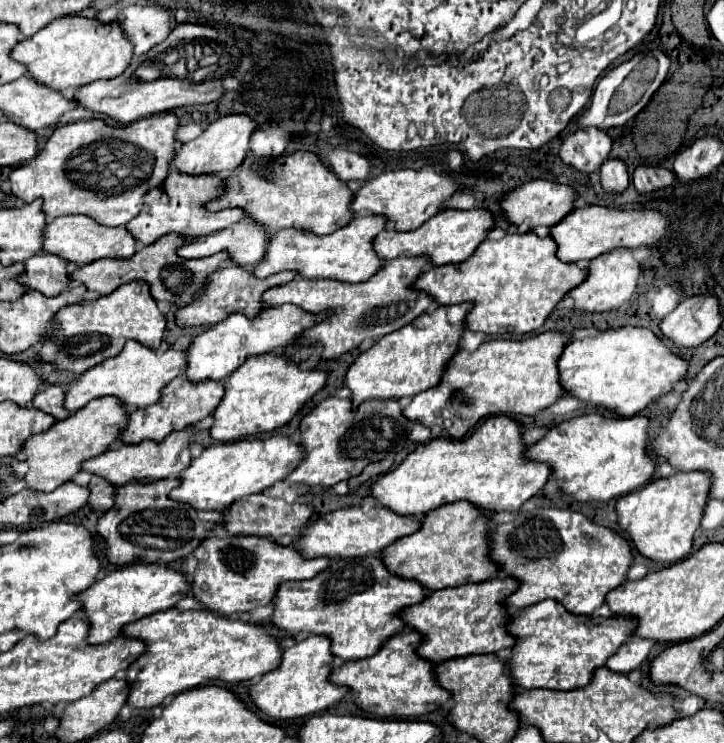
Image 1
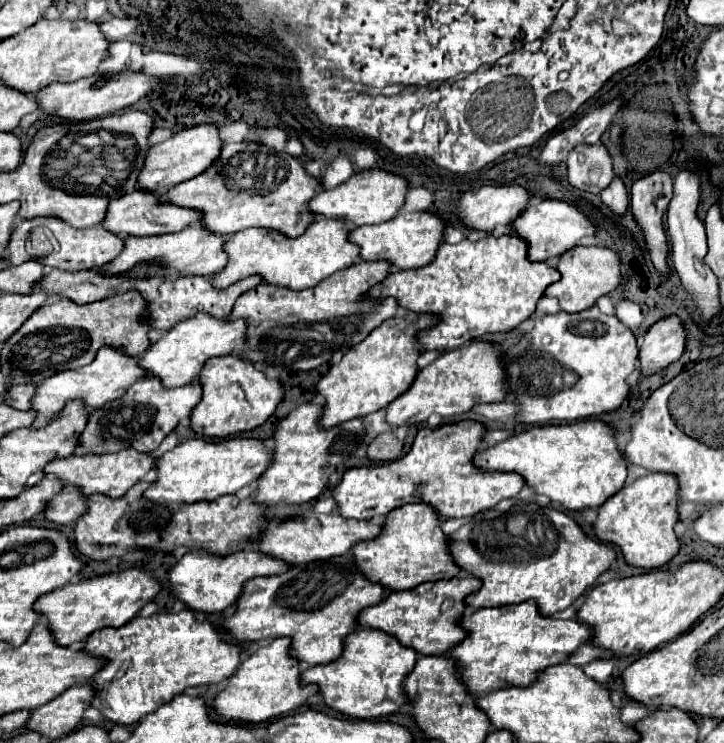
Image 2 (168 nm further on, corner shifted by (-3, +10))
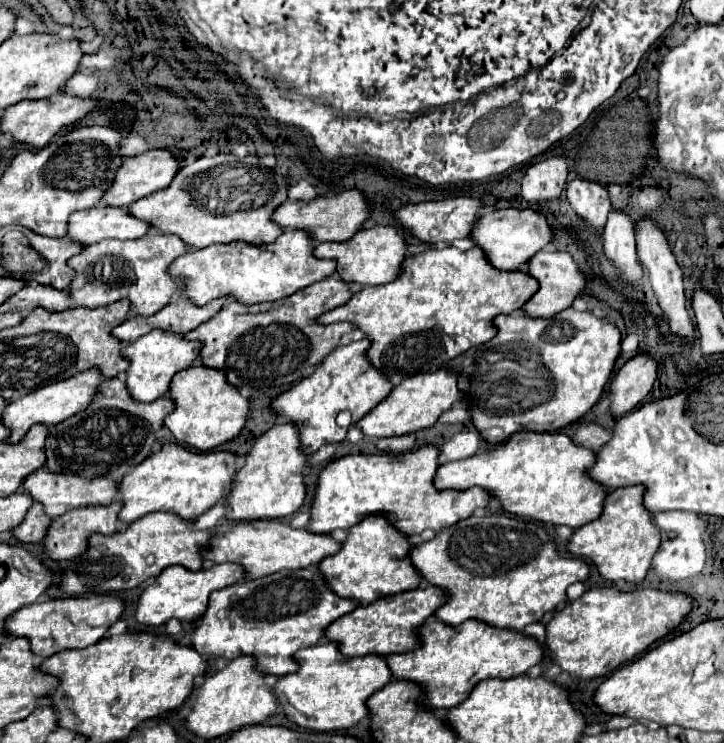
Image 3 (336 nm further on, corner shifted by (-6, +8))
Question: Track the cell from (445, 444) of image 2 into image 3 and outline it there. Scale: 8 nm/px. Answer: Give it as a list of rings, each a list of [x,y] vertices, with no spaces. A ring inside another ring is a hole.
[[[425,443],[419,449],[401,455],[347,455],[335,459],[319,475],[309,529],[313,533],[351,529],[359,519],[383,513],[403,533],[417,535],[425,529],[441,531],[461,519],[467,519],[473,511],[487,507],[491,493],[481,487],[455,491],[437,489],[433,485],[433,477],[441,465],[439,455],[441,449],[437,445]]]

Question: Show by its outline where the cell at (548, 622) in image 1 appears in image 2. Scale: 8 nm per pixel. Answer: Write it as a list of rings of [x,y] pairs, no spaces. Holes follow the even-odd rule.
[[[532,601],[468,611],[466,617],[462,617],[462,629],[466,629],[466,641],[462,641],[458,649],[450,649],[448,657],[454,657],[454,661],[462,665],[466,687],[478,695],[508,685],[530,685],[540,669],[564,663],[568,653],[590,641],[590,629],[586,625],[574,619],[562,621],[542,617]]]

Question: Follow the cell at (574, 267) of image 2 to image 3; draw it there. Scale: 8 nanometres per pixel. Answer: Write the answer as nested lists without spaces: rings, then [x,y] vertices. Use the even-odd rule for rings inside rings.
[[[539,251],[533,259],[529,259],[529,269],[527,273],[533,275],[535,279],[539,279],[539,291],[529,299],[529,303],[525,305],[525,311],[529,315],[545,315],[545,317],[553,317],[559,311],[567,309],[573,305],[573,301],[581,295],[581,291],[587,287],[587,273],[575,263],[575,259],[565,253],[565,251]]]

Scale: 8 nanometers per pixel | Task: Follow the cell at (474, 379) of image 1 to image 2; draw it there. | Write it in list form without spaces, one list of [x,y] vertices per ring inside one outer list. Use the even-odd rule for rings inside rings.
[[[472,341],[466,347],[442,353],[434,363],[418,371],[414,377],[414,385],[400,397],[396,397],[386,407],[386,423],[388,425],[414,425],[424,423],[428,415],[438,413],[440,417],[454,417],[460,413],[468,413],[474,405],[480,403],[498,403],[506,397],[506,373],[500,367],[500,349],[494,343]]]

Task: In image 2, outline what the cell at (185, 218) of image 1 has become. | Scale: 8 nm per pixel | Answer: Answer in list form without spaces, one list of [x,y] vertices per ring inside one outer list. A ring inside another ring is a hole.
[[[134,191],[130,195],[122,195],[114,201],[110,201],[106,209],[106,217],[102,219],[102,227],[110,233],[116,233],[120,237],[124,235],[136,235],[136,237],[150,237],[150,235],[164,235],[182,231],[186,225],[200,219],[200,213],[194,213],[192,209],[182,209],[170,203],[158,203],[158,195],[146,193],[146,191]]]

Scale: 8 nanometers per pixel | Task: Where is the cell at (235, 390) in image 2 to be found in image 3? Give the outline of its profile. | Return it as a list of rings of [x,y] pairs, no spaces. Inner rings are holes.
[[[193,365],[179,371],[173,377],[169,397],[175,401],[175,411],[165,419],[165,427],[171,429],[179,443],[191,445],[199,451],[209,451],[235,439],[249,421],[251,401],[227,381],[225,371],[213,367]]]

